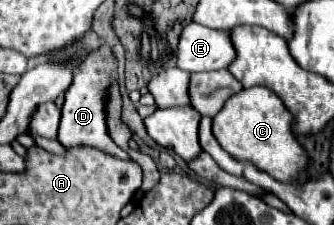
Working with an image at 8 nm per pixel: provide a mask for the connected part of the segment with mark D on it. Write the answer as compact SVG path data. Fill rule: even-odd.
M102 44L98 50L94 50L80 66L78 72L66 90L66 100L62 106L62 120L58 130L58 140L64 146L78 146L88 144L94 148L100 148L104 152L110 152L120 158L128 158L126 152L122 152L110 138L108 126L106 126L106 102L110 86L118 84L118 60L108 44Z

